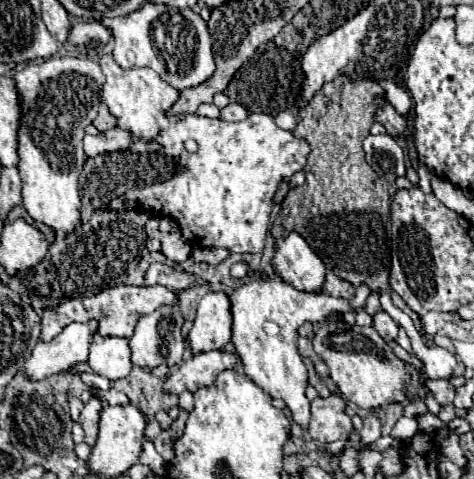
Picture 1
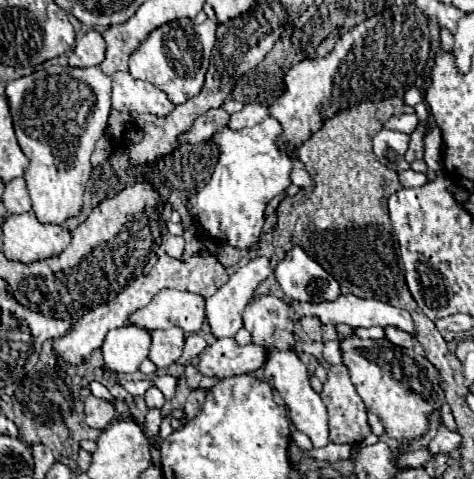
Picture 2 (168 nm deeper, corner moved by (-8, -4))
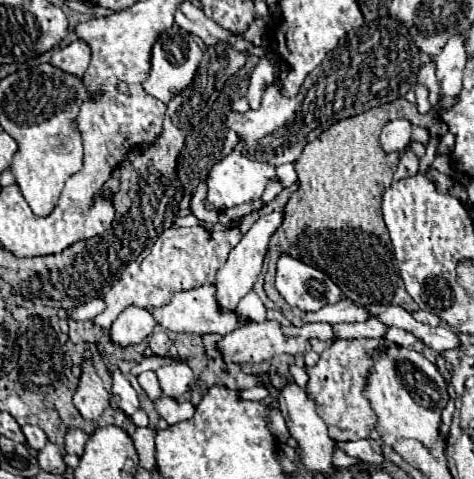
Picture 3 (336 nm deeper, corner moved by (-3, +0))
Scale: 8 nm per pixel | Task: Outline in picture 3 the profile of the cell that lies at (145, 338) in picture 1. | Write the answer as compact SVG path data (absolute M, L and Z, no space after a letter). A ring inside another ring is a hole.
M157 329L157 331L153 331L149 337L147 337L147 343L149 343L149 347L151 347L151 351L155 353L155 355L167 355L169 353L169 349L171 349L171 339L167 337L167 333L163 331L163 329Z

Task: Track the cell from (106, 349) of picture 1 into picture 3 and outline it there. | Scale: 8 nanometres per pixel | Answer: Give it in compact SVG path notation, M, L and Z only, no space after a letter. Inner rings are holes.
M127 307L111 325L111 339L121 345L137 345L141 343L153 329L157 327L155 317L141 307Z

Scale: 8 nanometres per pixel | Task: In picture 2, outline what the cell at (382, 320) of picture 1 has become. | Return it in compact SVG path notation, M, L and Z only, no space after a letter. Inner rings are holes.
M388 325L388 327L384 329L384 333L386 333L386 339L388 339L390 343L398 345L398 347L406 347L406 349L412 349L412 345L414 345L414 337L412 337L410 333L402 331L402 329L396 329L396 327Z

